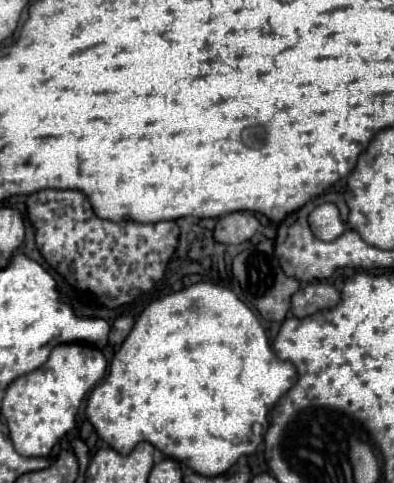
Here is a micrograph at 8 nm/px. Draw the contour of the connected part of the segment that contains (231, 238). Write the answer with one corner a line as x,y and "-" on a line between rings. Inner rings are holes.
237,211
237,213
229,213
217,219
215,229
213,229
213,239
217,243
237,245
237,243
249,241
257,229
259,229
259,221
255,219
253,213

